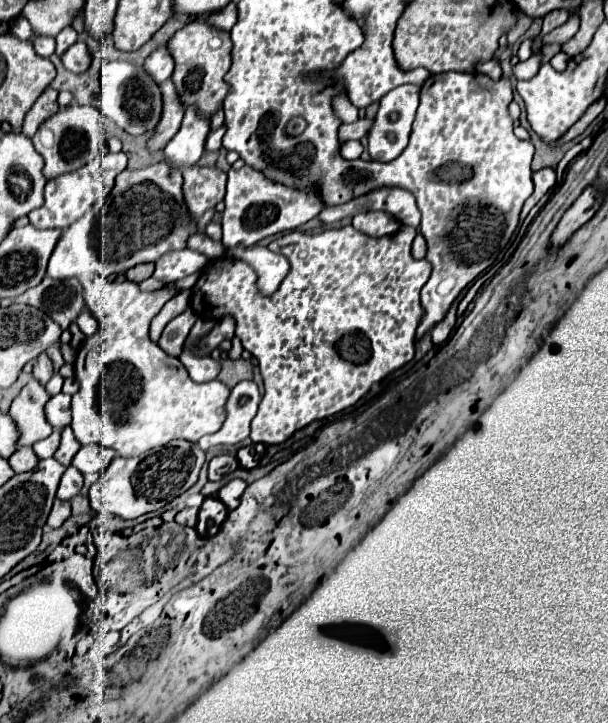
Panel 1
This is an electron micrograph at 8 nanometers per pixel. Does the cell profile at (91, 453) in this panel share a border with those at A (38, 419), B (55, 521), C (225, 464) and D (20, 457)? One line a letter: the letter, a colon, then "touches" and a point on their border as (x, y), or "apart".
A: apart
B: apart
C: apart
D: apart

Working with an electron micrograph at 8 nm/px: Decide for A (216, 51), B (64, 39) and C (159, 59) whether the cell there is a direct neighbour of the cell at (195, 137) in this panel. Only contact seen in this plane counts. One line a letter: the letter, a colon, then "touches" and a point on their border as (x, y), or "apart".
A: touches (198, 110)
B: apart
C: apart

